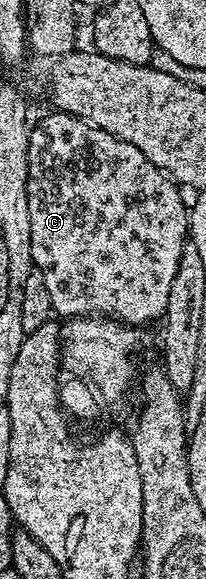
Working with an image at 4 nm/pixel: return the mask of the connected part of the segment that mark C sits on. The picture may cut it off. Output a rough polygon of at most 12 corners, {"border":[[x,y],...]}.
{"border":[[67,112],[30,128],[32,258],[62,318],[161,321],[179,185]]}

